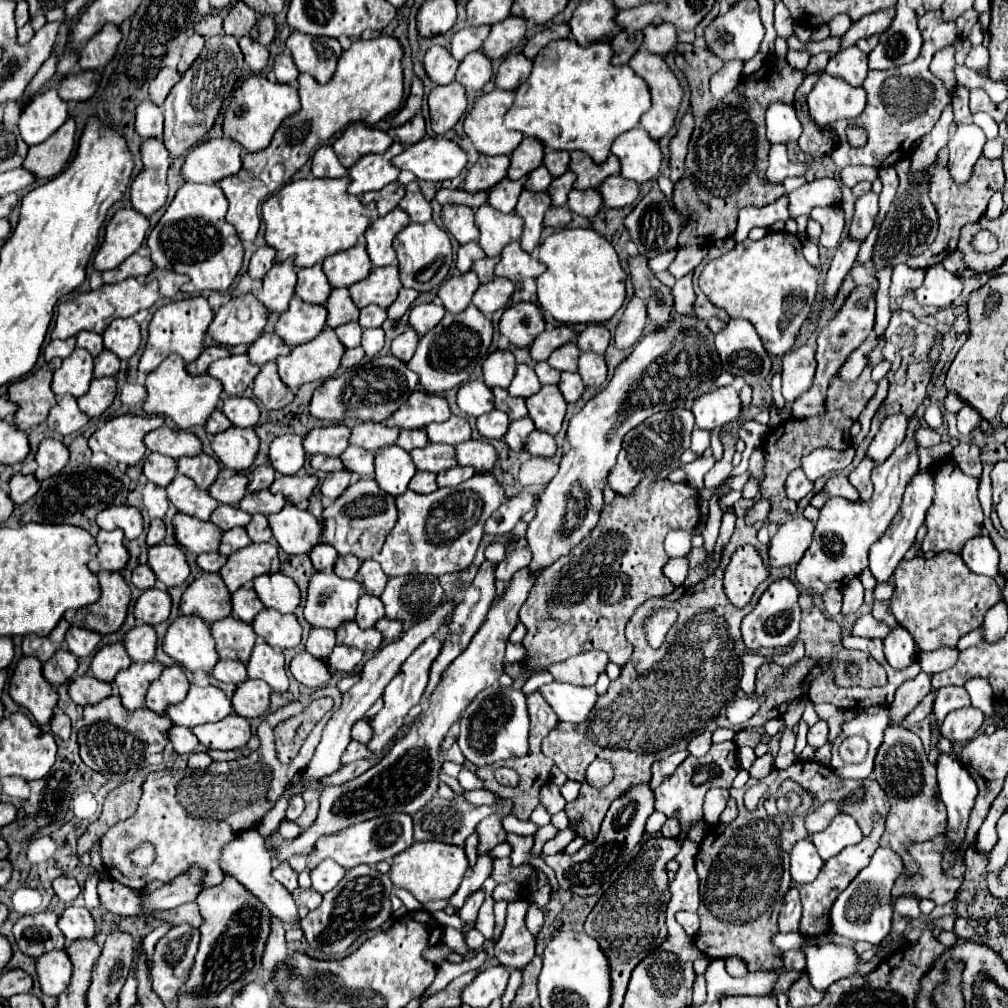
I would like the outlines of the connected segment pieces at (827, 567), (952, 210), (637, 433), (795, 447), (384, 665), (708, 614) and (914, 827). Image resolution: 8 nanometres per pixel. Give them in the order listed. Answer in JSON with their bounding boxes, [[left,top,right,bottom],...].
[[796,417,920,595],[908,157,1004,269],[608,407,710,495],[757,365,876,523],[300,601,454,783],[542,498,791,841],[874,725,946,875]]

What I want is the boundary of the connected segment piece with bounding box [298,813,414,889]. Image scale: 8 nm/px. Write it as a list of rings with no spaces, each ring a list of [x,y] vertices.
[[[390,813],[386,817],[378,817],[378,819],[370,819],[358,825],[348,827],[346,831],[338,833],[338,835],[330,835],[330,837],[322,837],[316,845],[316,851],[312,855],[308,855],[308,867],[304,873],[300,873],[300,887],[308,887],[310,881],[310,871],[326,857],[334,859],[336,863],[340,863],[346,869],[352,869],[356,865],[376,865],[380,861],[386,861],[398,853],[402,853],[404,849],[408,849],[414,843],[414,829],[412,829],[412,817],[406,813]]]

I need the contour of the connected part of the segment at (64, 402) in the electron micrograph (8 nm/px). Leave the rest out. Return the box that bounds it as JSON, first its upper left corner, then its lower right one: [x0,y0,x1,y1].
[48,395,90,435]

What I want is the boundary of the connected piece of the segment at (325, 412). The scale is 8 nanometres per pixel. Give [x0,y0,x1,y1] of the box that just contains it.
[310,355,418,423]

